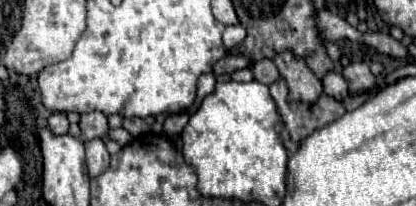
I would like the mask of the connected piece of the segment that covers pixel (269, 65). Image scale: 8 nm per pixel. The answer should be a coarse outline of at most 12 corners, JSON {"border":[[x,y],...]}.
{"border":[[271,59],[253,63],[255,79],[271,85],[279,79],[279,71]]}

